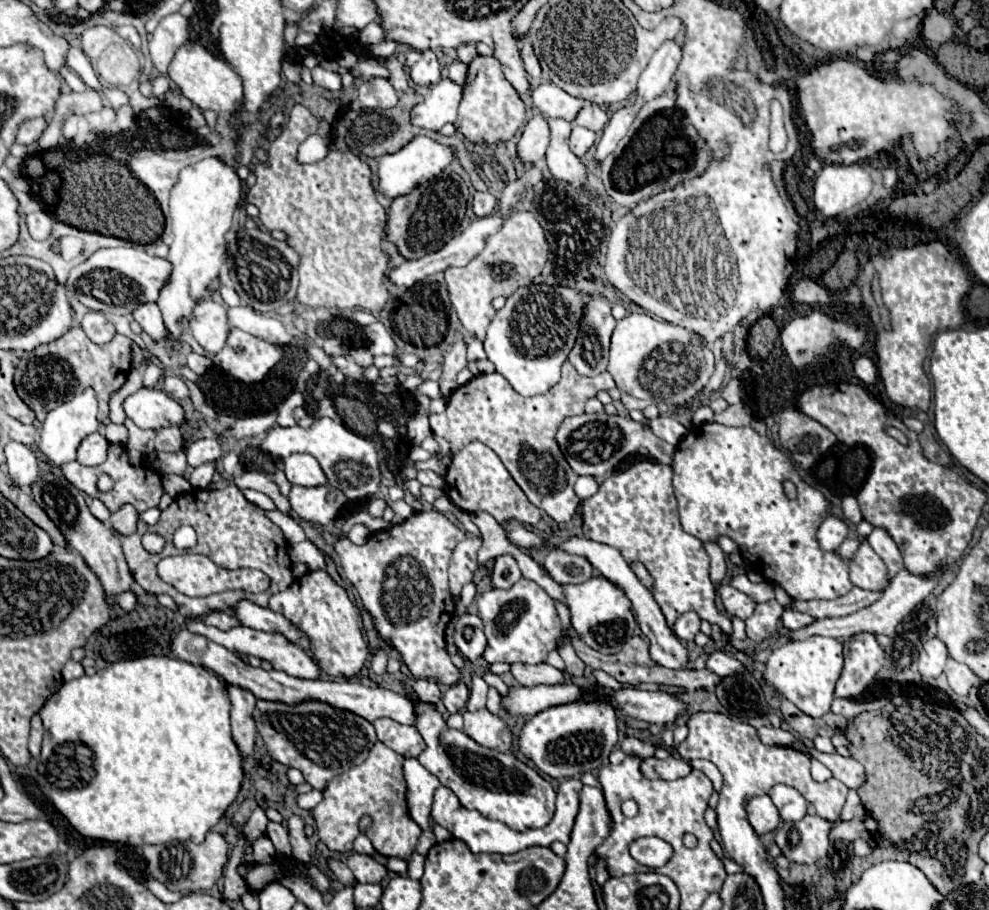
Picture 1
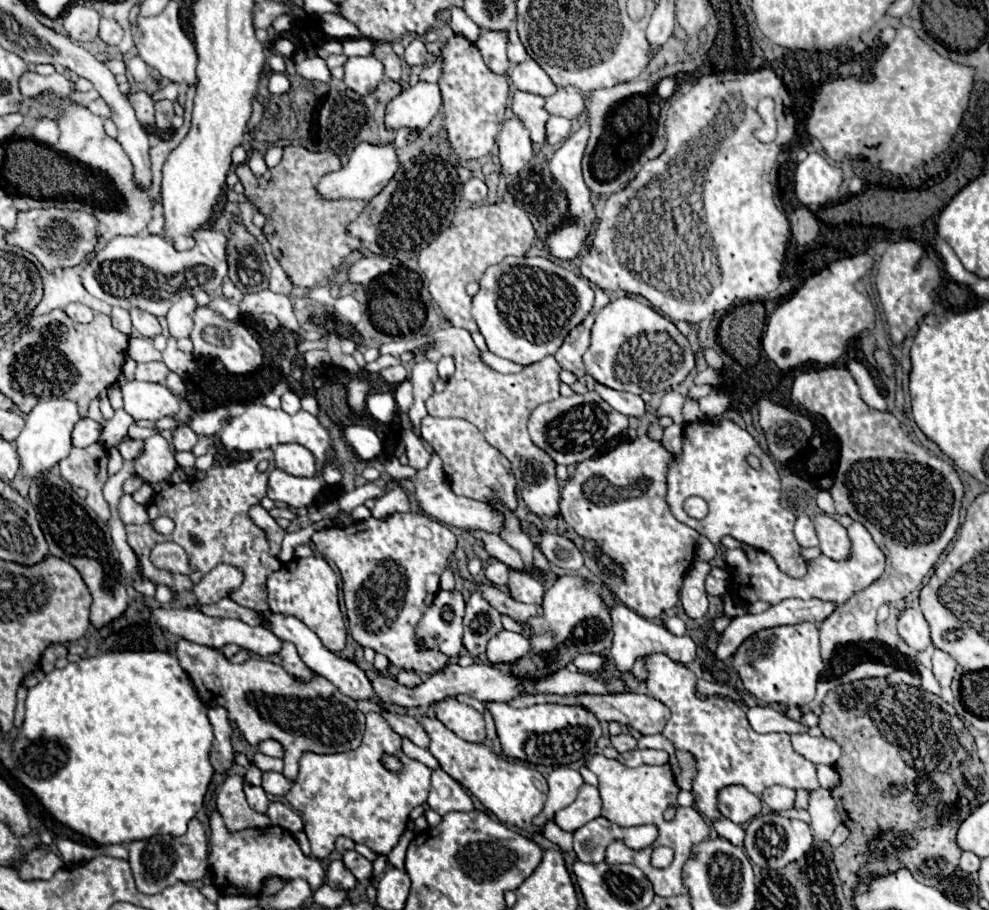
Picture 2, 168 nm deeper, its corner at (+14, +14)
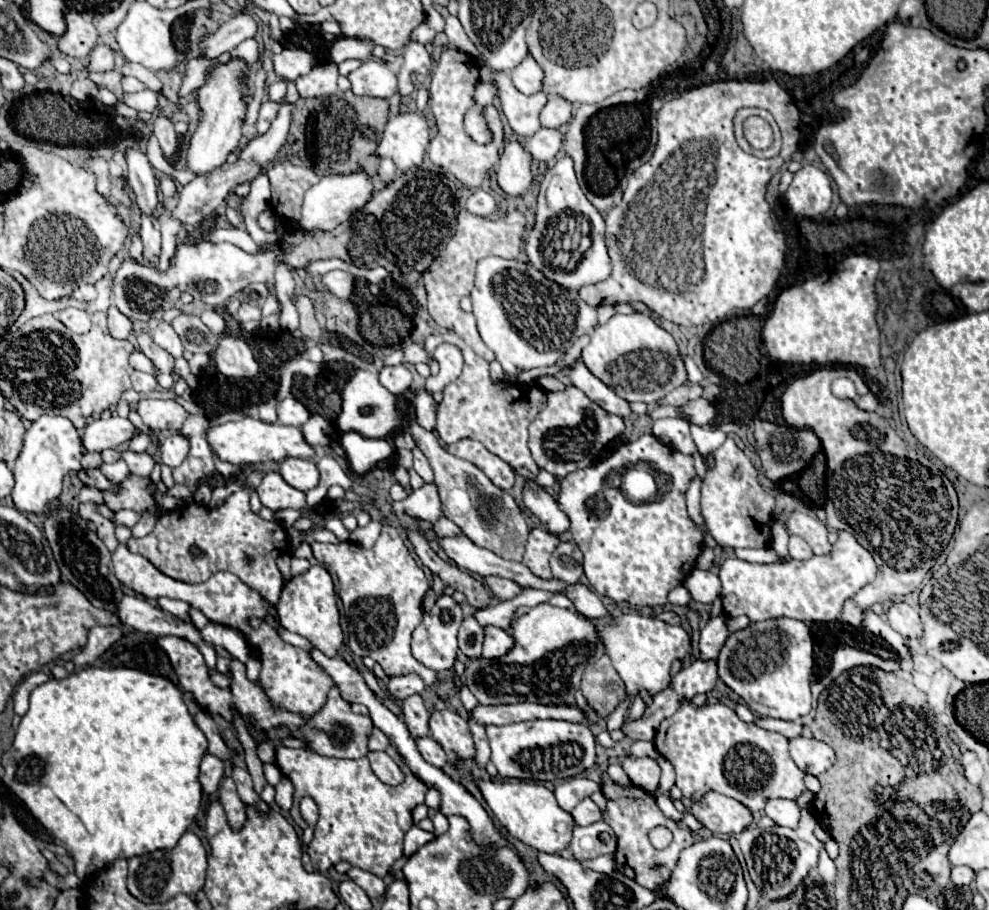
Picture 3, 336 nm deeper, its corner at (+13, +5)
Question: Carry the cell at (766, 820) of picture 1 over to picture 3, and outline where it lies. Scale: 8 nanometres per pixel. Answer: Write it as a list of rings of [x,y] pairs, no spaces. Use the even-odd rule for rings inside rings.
[[[706,793],[702,801],[692,803],[690,813],[714,835],[738,835],[752,823],[752,813],[740,801],[720,795],[720,793]]]

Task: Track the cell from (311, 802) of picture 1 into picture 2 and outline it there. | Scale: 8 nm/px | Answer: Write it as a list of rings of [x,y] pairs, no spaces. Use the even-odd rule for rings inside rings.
[[[265,772],[263,774],[263,784],[265,792],[269,794],[275,794],[275,796],[285,796],[289,792],[289,788],[293,786],[291,780],[287,780],[283,774],[279,772]]]

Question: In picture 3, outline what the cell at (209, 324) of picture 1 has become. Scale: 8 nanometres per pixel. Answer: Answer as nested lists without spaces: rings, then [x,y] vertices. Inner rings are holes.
[[[160,321],[158,327],[152,331],[152,337],[154,337],[154,341],[156,341],[162,349],[166,349],[172,357],[182,357],[184,345],[182,345],[178,333],[172,329],[170,323]]]

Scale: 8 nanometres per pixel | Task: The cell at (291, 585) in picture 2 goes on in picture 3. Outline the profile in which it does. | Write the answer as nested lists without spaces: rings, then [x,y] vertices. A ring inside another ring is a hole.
[[[314,565],[304,575],[298,575],[286,581],[280,601],[276,605],[276,619],[284,629],[306,637],[326,657],[336,657],[344,643],[338,605],[336,605],[336,593],[334,593],[334,581],[330,573],[320,565]]]

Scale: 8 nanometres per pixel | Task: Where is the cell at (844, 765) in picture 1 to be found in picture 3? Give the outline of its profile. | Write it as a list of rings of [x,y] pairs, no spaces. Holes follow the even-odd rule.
[[[808,737],[790,739],[790,755],[794,763],[804,773],[810,773],[810,775],[824,773],[836,761],[834,749],[830,745],[816,739],[808,739]]]

